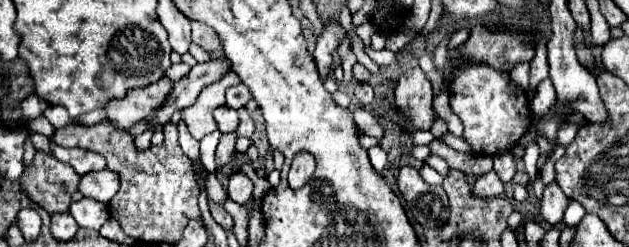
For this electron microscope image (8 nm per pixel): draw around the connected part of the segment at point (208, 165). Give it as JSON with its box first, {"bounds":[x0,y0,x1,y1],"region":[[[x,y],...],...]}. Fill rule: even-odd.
{"bounds":[200,130,220,172],"region":[[[214,130],[210,134],[206,134],[202,140],[200,140],[200,158],[202,158],[202,164],[208,172],[214,172],[216,170],[216,164],[214,164],[214,150],[218,146],[218,138],[220,138],[220,132]]]}

